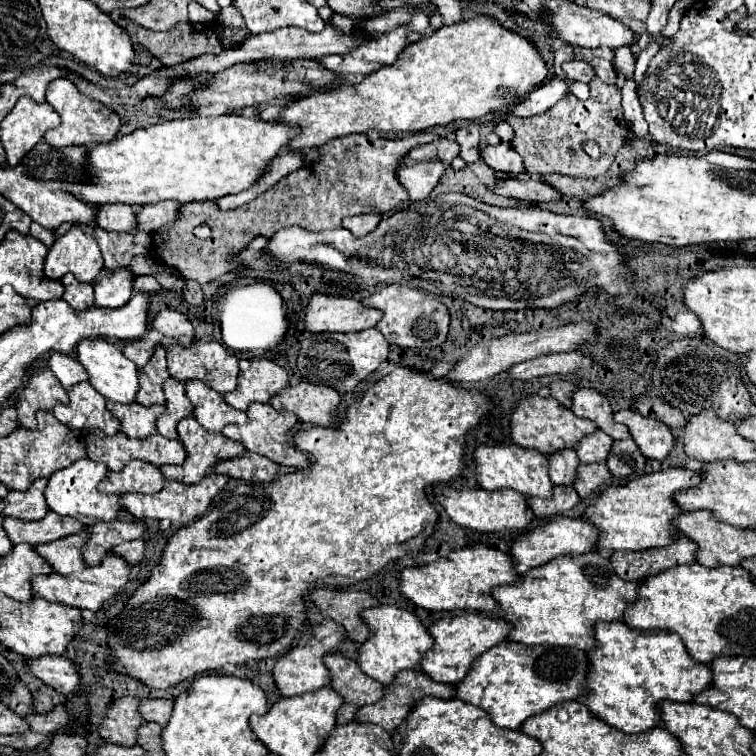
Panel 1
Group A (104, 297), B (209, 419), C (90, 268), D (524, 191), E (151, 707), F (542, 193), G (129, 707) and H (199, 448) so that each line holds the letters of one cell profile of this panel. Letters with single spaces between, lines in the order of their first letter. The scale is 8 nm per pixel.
A
B
C
D F
E
G
H

